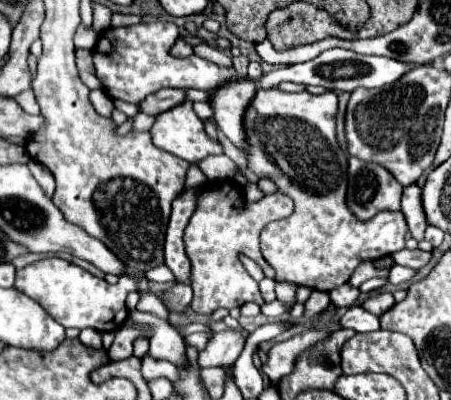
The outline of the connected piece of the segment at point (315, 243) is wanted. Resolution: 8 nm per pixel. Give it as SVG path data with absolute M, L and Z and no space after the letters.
M279 88L257 90L257 96L247 108L245 130L249 138L249 168L259 178L271 178L279 190L293 198L295 214L285 220L277 220L261 230L261 252L265 260L275 268L277 282L297 282L297 286L307 286L313 290L329 292L335 286L345 284L353 270L365 260L377 260L405 248L407 222L401 212L381 212L369 222L361 222L345 202L347 196L347 158L349 154L341 150L335 134L337 118L337 96L327 90L321 96L309 92L287 94Z

